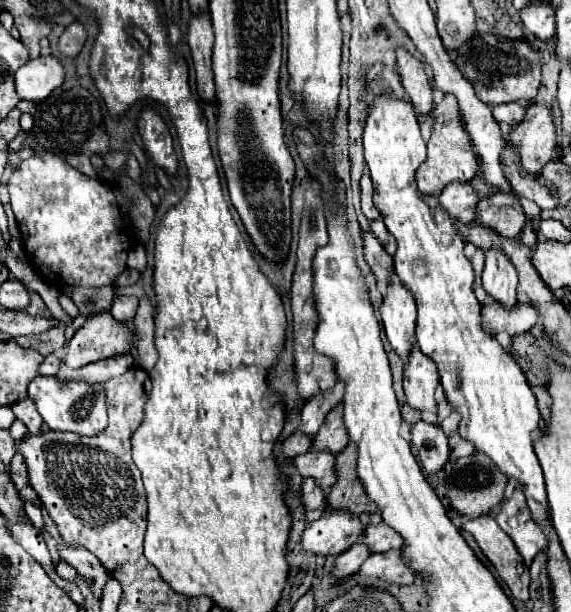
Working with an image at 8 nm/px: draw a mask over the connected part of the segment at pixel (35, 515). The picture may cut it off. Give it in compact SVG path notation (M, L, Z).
M26 501L26 511L28 511L28 517L30 517L32 525L34 525L36 529L44 531L44 519L42 519L40 509L38 509L38 507L34 507L34 503L28 503L28 501Z

